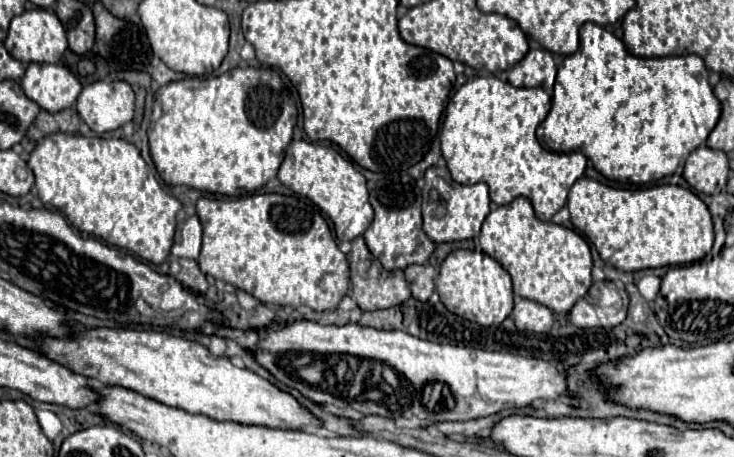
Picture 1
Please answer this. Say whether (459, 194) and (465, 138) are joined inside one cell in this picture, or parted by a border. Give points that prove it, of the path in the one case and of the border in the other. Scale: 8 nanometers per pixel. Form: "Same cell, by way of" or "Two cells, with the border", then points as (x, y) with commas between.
Two cells, with the border (444, 164), (449, 169), (451, 177), (457, 183), (461, 183), (461, 185), (486, 183), (493, 207)

